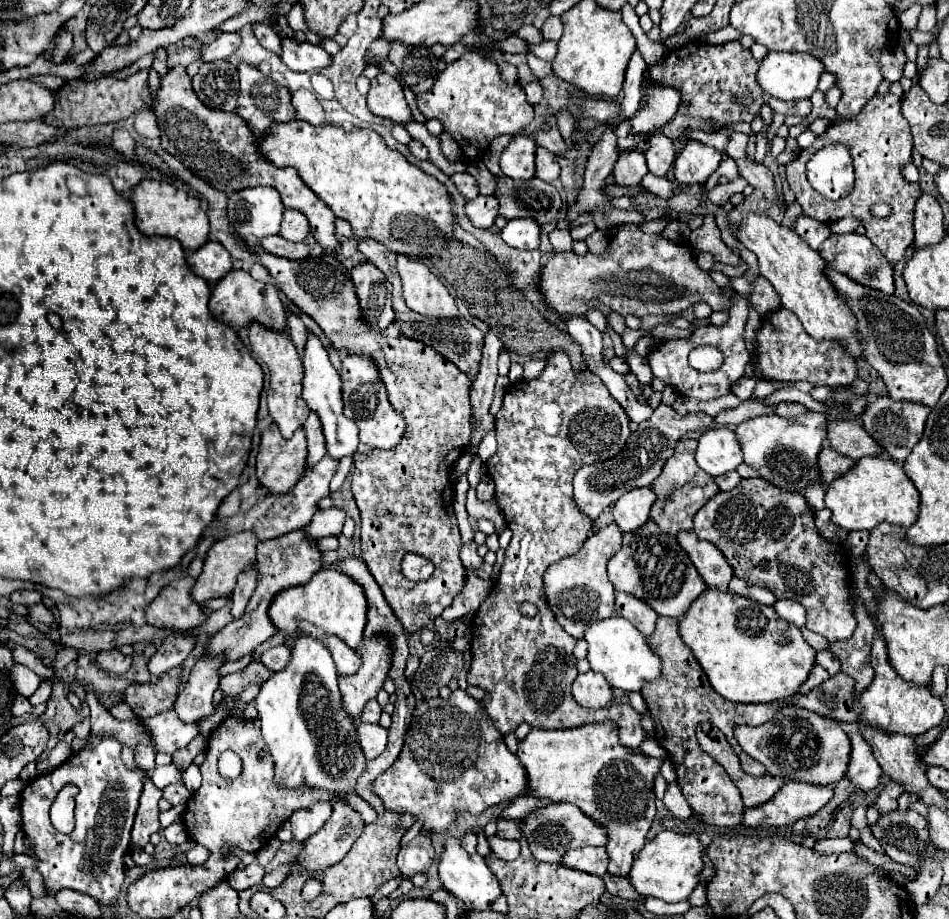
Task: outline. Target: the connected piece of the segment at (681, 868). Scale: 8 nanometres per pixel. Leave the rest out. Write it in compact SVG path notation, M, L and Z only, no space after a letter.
M662 831L642 847L628 877L634 885L634 889L644 897L652 895L666 903L686 901L688 895L698 885L700 873L704 869L704 861L702 861L704 855L706 855L706 847L700 843L700 839L696 835Z

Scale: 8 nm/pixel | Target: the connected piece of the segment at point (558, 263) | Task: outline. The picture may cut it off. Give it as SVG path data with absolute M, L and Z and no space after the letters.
M636 223L618 225L604 253L586 253L584 257L574 253L556 253L542 269L540 289L542 295L550 293L558 285L558 299L546 299L546 303L564 313L584 315L588 309L598 307L604 315L618 311L624 315L676 315L682 309L706 301L714 311L730 309L734 289L722 291L712 277L702 271L694 259L694 251L688 243L670 241L664 235L648 235Z

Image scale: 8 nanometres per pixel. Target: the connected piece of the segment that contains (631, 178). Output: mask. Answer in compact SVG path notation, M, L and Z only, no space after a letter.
M624 153L618 157L614 165L614 177L618 185L638 185L642 177L648 173L644 153Z

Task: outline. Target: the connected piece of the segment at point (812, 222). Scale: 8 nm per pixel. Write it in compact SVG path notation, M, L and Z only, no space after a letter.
M804 213L794 221L792 229L794 229L794 233L798 233L798 237L800 237L804 243L808 243L808 247L812 247L814 251L820 251L822 243L824 243L824 241L830 237L830 233L832 233L826 223L820 223L820 221L816 221L816 219L812 219L812 217L804 215Z

